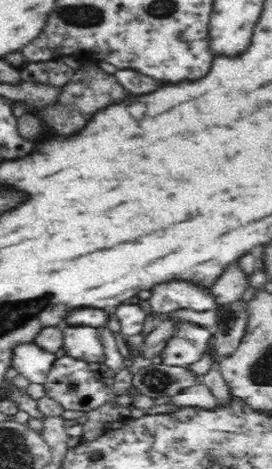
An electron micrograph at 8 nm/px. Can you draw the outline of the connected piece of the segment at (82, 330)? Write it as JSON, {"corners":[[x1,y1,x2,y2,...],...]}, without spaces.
{"corners":[[63,324,60,329,63,332,66,356,74,360,83,360,88,364,104,364,106,362,104,342,100,338,98,327]]}

